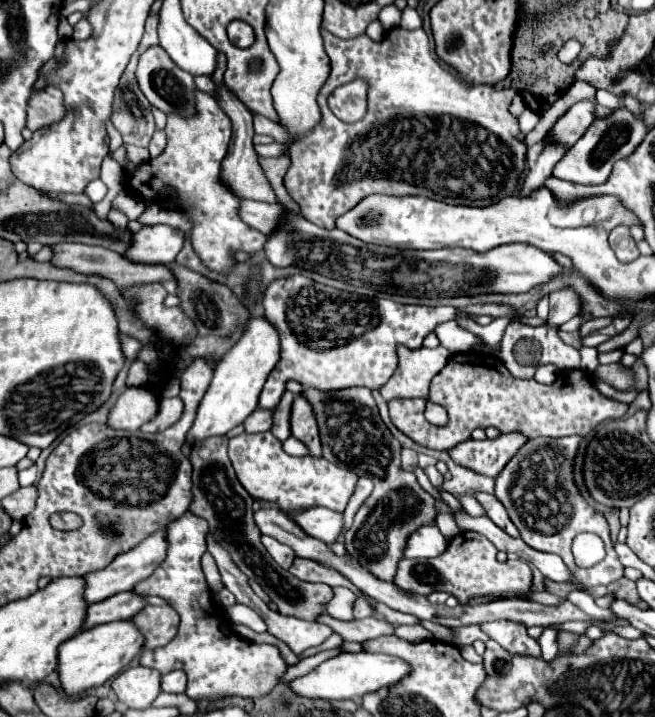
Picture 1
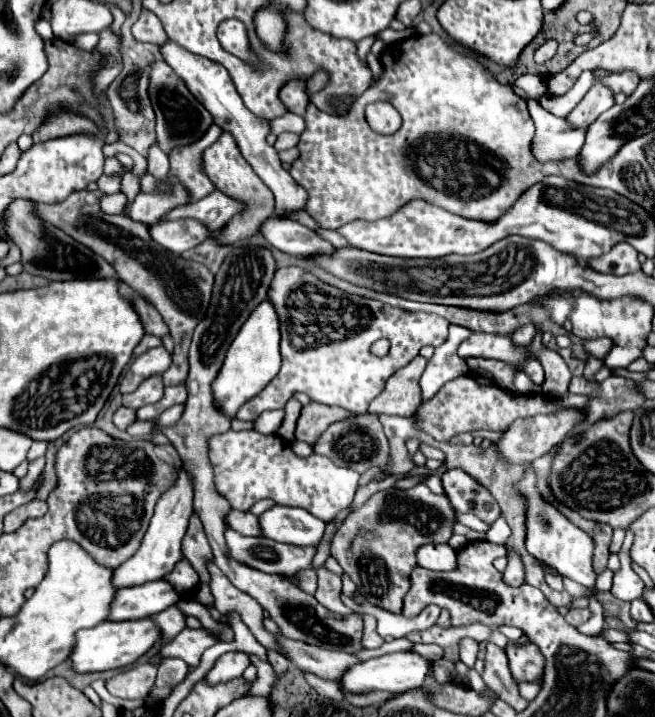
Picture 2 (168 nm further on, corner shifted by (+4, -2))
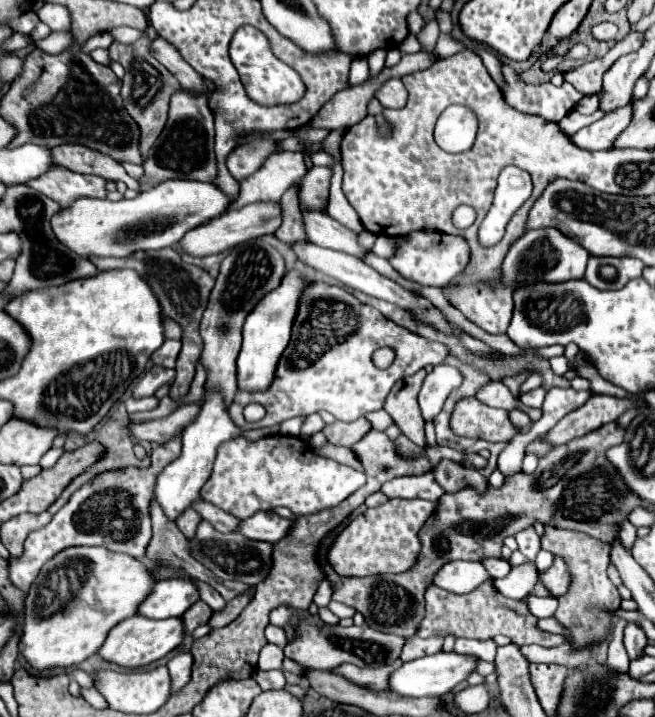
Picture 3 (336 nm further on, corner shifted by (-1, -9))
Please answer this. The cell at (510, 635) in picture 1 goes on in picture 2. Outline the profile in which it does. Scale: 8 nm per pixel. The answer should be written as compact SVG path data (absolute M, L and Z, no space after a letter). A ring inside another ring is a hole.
M509 641L505 647L507 659L509 659L509 669L515 681L535 681L543 675L545 659L541 651L537 651L537 645L531 641L519 645Z

